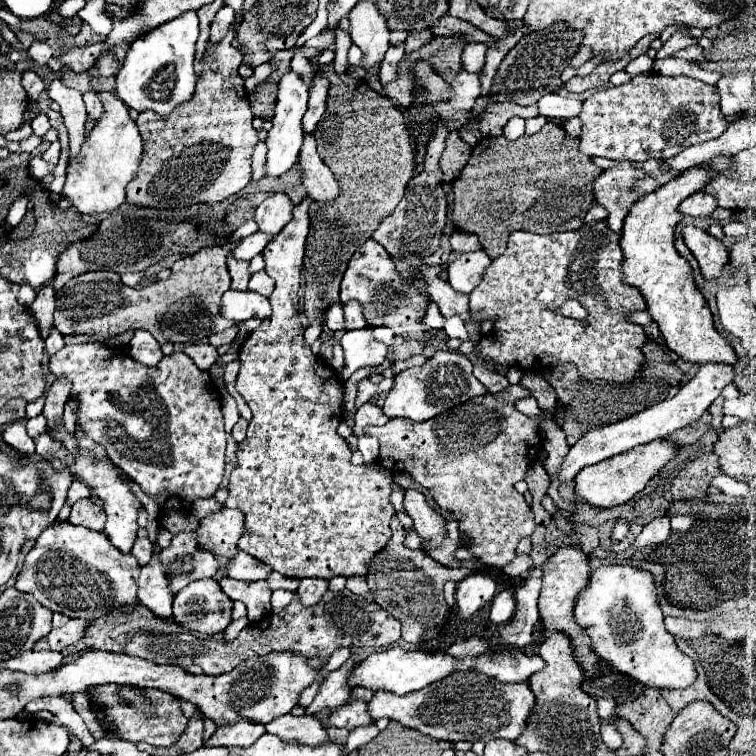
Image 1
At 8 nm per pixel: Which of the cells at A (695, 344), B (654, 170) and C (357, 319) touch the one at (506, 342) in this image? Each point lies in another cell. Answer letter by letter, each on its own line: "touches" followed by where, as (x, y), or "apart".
A: touches (622, 274)
B: touches (611, 229)
C: apart

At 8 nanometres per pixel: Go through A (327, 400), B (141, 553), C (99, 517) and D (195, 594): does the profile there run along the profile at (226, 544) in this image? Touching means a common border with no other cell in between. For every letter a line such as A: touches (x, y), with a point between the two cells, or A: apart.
A: touches (243, 522)
B: apart
C: apart
D: apart

